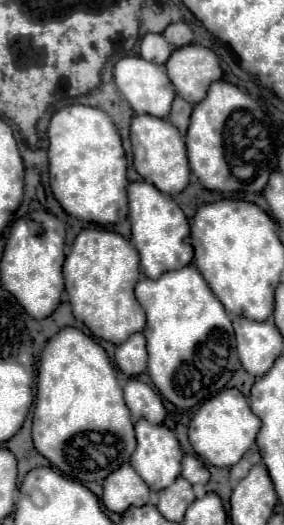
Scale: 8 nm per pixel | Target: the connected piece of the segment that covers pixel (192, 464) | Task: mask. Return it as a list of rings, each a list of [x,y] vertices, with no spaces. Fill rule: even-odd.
[[[185,455],[183,457],[183,469],[181,469],[181,475],[189,481],[189,483],[207,483],[209,481],[209,471],[207,467],[203,465],[203,461],[199,461],[197,457],[193,455]]]

